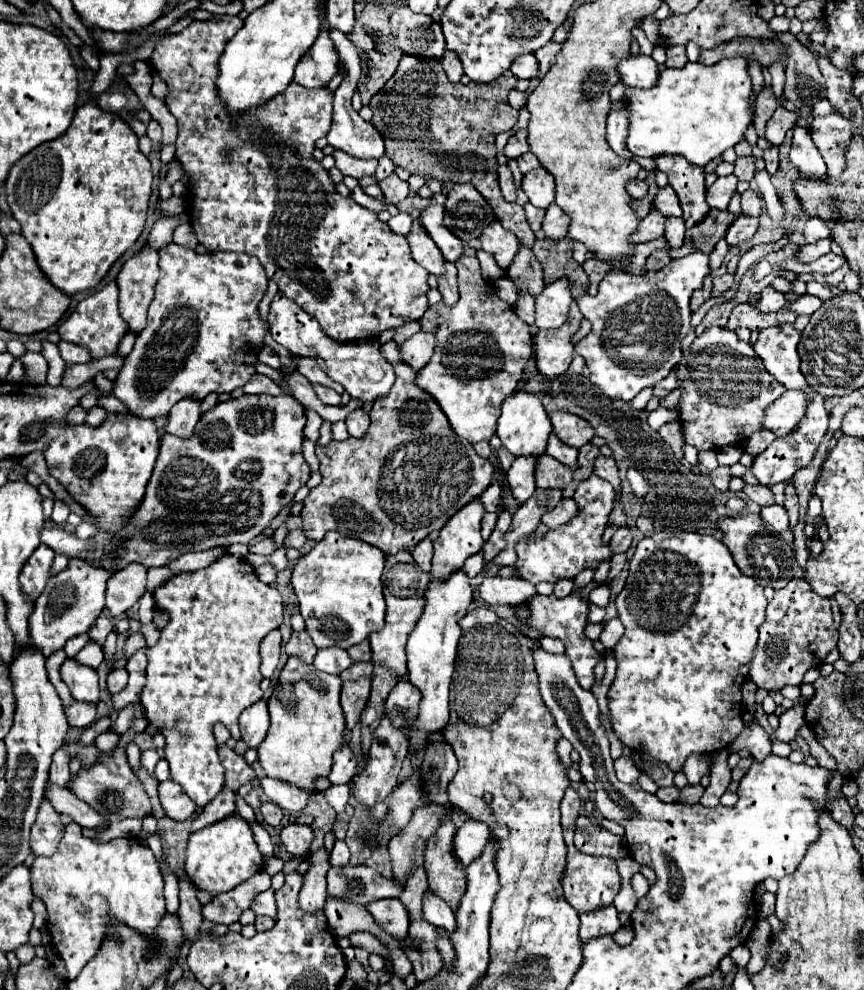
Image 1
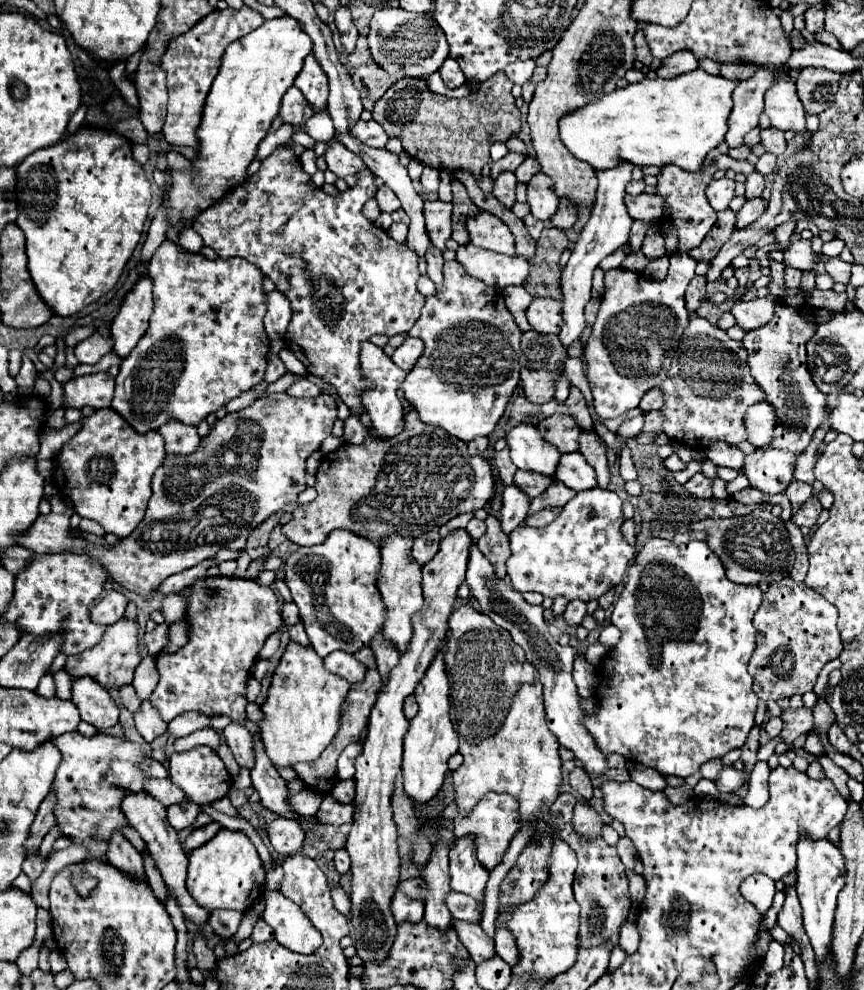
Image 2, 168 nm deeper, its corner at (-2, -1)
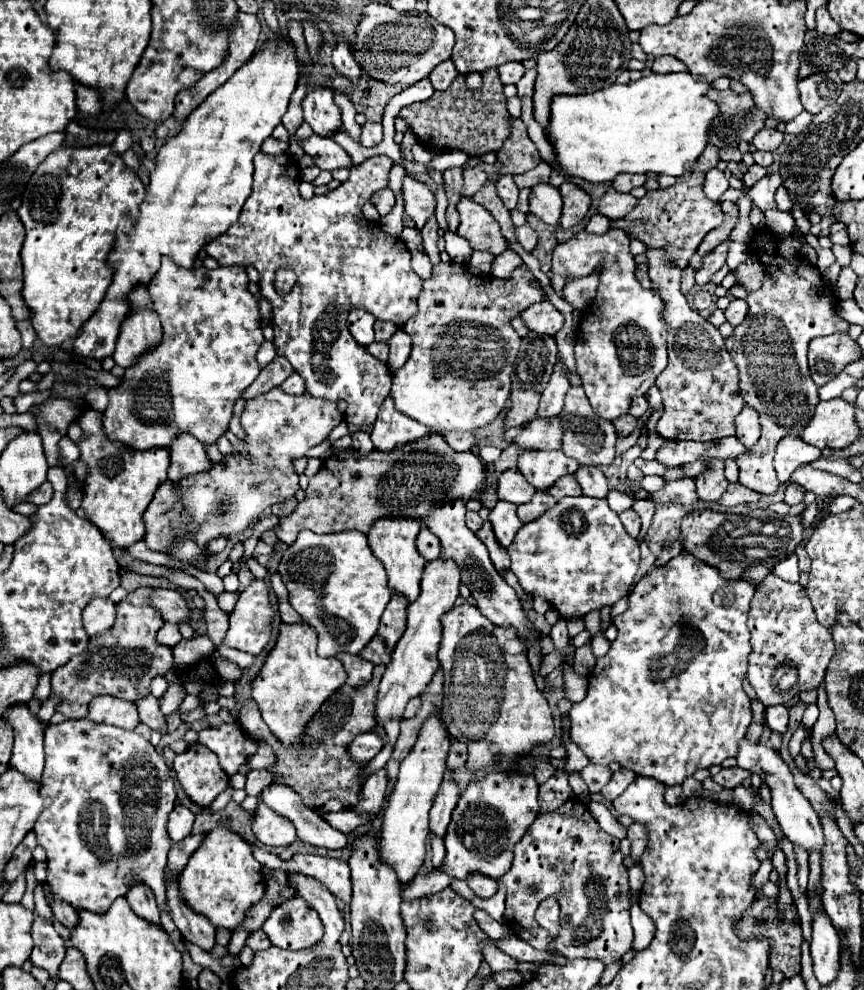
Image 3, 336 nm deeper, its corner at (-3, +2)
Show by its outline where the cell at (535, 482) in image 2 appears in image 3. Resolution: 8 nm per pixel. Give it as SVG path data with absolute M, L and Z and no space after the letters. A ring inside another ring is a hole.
M506 470L498 478L498 498L512 502L512 504L524 504L534 496L534 486L526 482L526 478L518 470Z

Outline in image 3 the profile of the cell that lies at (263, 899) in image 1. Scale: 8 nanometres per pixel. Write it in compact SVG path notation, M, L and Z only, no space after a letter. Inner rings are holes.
M300 896L274 908L262 930L274 946L286 950L312 948L324 934L320 916Z

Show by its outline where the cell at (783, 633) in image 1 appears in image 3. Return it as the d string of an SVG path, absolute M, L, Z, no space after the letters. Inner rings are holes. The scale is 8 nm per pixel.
M768 574L754 592L754 600L750 602L750 618L748 618L748 628L752 632L750 644L752 652L748 656L748 674L746 678L750 680L752 688L756 690L758 700L768 708L776 704L790 704L794 696L798 696L802 690L812 690L818 688L822 682L822 676L826 672L826 664L830 664L830 658L834 654L834 640L830 636L828 628L822 628L818 624L814 608L808 600L806 590L800 584L784 582L782 578Z

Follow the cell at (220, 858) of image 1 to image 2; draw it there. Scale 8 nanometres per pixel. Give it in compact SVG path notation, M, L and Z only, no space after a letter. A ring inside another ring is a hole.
M221 829L209 843L197 847L197 851L191 851L187 869L187 891L201 907L209 911L245 911L247 907L251 907L265 891L265 869L249 837L243 831Z

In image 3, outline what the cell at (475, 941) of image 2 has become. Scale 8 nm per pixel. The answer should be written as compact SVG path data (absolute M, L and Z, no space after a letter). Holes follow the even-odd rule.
M486 940L482 942L482 950L484 950L484 960L490 964L492 972L502 972L502 970L518 970L518 960L506 956L504 952L500 952L494 944L494 940Z

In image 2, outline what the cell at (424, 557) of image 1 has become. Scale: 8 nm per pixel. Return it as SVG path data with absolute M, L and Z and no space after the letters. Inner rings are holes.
M425 533L419 535L413 543L413 559L423 567L425 563L429 563L435 553L439 551L439 535L437 533Z

